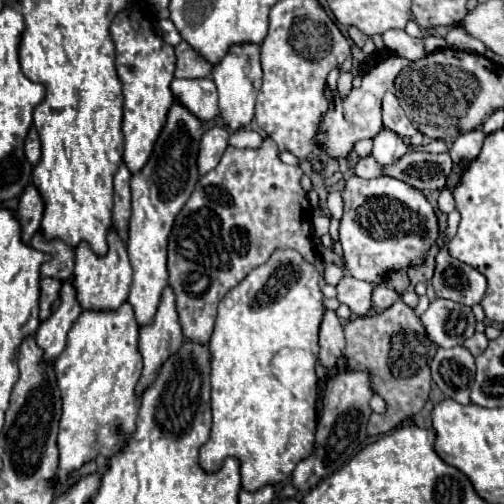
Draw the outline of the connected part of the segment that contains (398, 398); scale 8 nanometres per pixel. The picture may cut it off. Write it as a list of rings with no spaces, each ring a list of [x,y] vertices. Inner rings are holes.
[[[397,301],[381,315],[355,317],[345,325],[345,357],[351,369],[369,369],[373,373],[375,391],[387,401],[387,413],[375,415],[369,419],[367,433],[381,435],[391,431],[403,419],[419,413],[429,399],[431,391],[431,371],[429,361],[435,353],[433,343],[427,339],[423,325],[417,321],[417,315],[403,301]],[[393,337],[393,351],[391,351]]]

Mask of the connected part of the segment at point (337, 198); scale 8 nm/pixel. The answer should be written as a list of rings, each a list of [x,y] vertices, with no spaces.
[[[337,189],[337,191],[329,191],[329,197],[327,197],[327,207],[329,207],[329,213],[331,217],[339,219],[343,215],[343,193]]]

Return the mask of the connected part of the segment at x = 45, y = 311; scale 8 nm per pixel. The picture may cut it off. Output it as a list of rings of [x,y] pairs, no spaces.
[[[45,277],[41,279],[41,321],[45,321],[49,317],[51,311],[51,303],[59,297],[59,289],[61,289],[61,281],[53,279],[53,277]]]

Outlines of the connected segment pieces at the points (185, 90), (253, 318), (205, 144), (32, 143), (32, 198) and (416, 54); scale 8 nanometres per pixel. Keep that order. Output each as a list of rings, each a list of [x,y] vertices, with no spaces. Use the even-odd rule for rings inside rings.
[[[173,79],[173,95],[197,113],[203,121],[213,121],[219,117],[217,87],[211,79]]]
[[[275,249],[267,263],[255,267],[237,287],[233,287],[219,303],[219,313],[215,321],[213,335],[209,339],[209,349],[211,349],[211,409],[213,409],[213,427],[211,427],[211,437],[205,445],[199,449],[199,461],[205,471],[215,471],[221,467],[221,461],[225,457],[237,457],[241,461],[241,483],[245,489],[259,489],[261,485],[275,485],[279,481],[285,481],[297,461],[305,459],[309,455],[309,449],[313,449],[313,437],[315,437],[315,425],[317,425],[317,375],[315,375],[315,361],[319,353],[319,329],[325,313],[323,305],[323,293],[319,287],[321,273],[315,263],[309,263],[299,251],[295,249]]]
[[[217,123],[209,131],[205,131],[205,135],[201,139],[201,153],[199,153],[201,175],[205,175],[209,169],[213,169],[219,163],[219,159],[223,157],[225,149],[229,145],[227,141],[229,141],[229,131],[223,123]]]
[[[31,127],[29,133],[27,133],[27,139],[25,139],[25,157],[27,157],[27,161],[31,165],[37,165],[39,159],[41,159],[41,143],[39,143],[35,127]]]
[[[29,183],[23,191],[23,197],[21,197],[19,209],[17,209],[17,217],[23,227],[23,241],[25,243],[29,243],[33,233],[39,229],[41,219],[43,219],[43,209],[45,209],[45,205],[43,205],[39,189],[33,183]]]
[[[403,29],[385,31],[383,33],[383,41],[393,53],[397,53],[397,55],[401,55],[405,59],[415,61],[415,59],[423,57],[423,39],[409,37]]]

